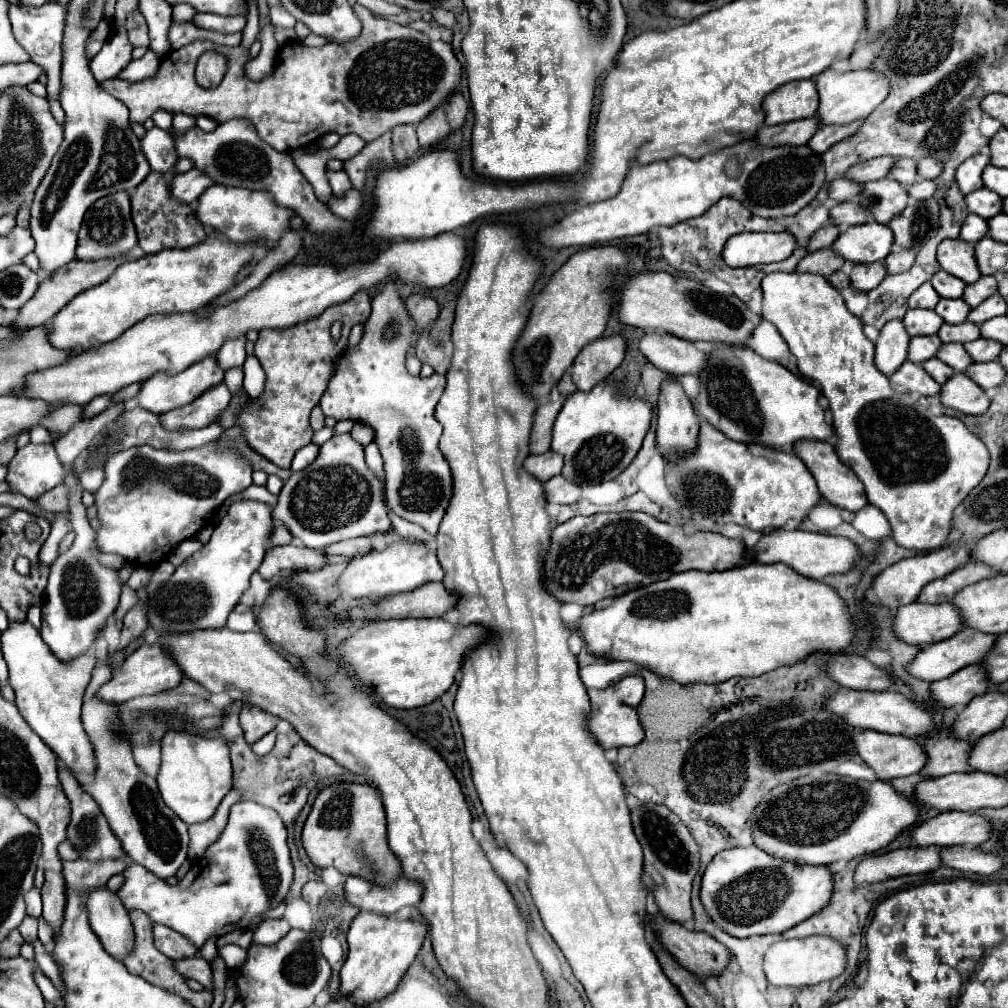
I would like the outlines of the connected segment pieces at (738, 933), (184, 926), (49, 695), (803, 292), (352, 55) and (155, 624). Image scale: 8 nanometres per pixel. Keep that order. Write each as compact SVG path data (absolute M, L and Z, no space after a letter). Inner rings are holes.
M756 846L716 854L700 886L700 900L708 916L736 938L786 932L824 908L828 896L832 896L832 874L826 866L790 864L768 856Z
M250 800L236 802L220 838L176 886L166 884L140 864L130 864L124 870L126 882L118 896L126 910L142 910L152 922L180 932L200 950L208 938L226 934L226 926L252 928L254 916L286 900L294 876L286 838L286 826L272 808Z
M10 624L6 632L2 632L2 654L10 670L10 686L16 694L16 708L20 710L22 718L30 724L30 728L56 752L56 756L76 774L76 776L92 776L96 772L96 756L94 756L94 746L90 744L88 734L84 732L82 726L82 698L84 690L92 678L92 668L94 662L92 654L84 654L72 662L60 662L48 646L42 642L40 632L32 628L32 624Z
M774 272L762 280L762 318L772 322L790 352L798 358L798 370L822 384L822 394L830 402L832 428L838 438L836 454L862 480L866 498L878 506L890 526L898 546L930 552L942 548L948 538L954 508L980 484L988 468L988 450L954 416L934 416L922 408L910 394L898 394L888 378L874 366L874 344L864 336L862 322L844 304L840 292L826 278L798 272Z
M354 4L354 12L362 22L362 32L356 40L340 44L330 42L322 48L308 48L300 40L292 40L280 48L278 64L274 66L272 74L262 80L246 78L244 66L246 62L250 62L250 52L246 48L220 46L210 40L194 40L192 44L166 54L158 76L154 76L152 80L128 82L116 78L104 82L102 88L130 108L130 122L144 124L152 116L152 112L160 108L172 114L176 112L184 112L190 116L206 114L218 122L232 118L248 118L256 126L258 136L280 152L308 146L308 142L310 144L318 142L318 138L322 138L328 132L338 132L340 136L358 134L366 142L372 142L398 124L418 124L428 112L432 112L432 108L436 108L436 104L440 104L440 100L444 100L444 96L448 96L448 92L452 92L452 88L460 88L460 62L456 60L450 44L442 40L434 42L422 32L378 18L360 4ZM208 50L222 52L228 58L228 72L222 84L216 88L202 88L194 80L196 60L200 54Z
M256 500L232 502L226 516L214 528L210 542L178 566L162 588L150 594L146 604L150 628L158 634L224 628L228 614L238 604L244 590L248 590L250 576L262 564L262 556L270 546L270 532L272 508L268 504Z

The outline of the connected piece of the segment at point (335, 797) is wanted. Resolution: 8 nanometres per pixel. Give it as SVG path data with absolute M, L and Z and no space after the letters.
M334 782L330 786L324 786L318 792L312 812L304 824L302 844L306 854L318 868L334 866L346 876L360 876L376 886L390 886L402 874L400 860L388 846L386 814L380 792L370 784L364 786L358 782Z

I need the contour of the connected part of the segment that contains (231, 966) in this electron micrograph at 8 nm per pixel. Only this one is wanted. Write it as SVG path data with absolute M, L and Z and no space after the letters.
M228 944L228 946L220 948L218 954L222 956L222 960L224 960L224 964L226 964L228 970L236 970L236 968L240 968L240 966L244 964L246 956L248 956L248 952L246 952L244 948L234 946L234 944Z

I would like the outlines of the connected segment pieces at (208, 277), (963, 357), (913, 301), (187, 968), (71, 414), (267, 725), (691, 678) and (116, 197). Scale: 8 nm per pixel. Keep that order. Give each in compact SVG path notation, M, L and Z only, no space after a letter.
M210 232L206 240L194 248L170 248L156 256L146 254L138 260L124 262L106 282L84 290L70 302L70 312L74 316L68 316L68 306L64 306L46 324L50 330L50 342L60 350L90 350L98 344L116 340L130 326L150 314L192 312L192 308L204 308L220 294L228 292L238 282L238 276L254 262L254 254L258 260L262 250L268 250L264 242L232 244L222 240L220 234Z
M958 342L942 344L942 348L938 350L936 358L940 358L942 362L946 362L948 366L952 366L958 372L964 372L964 368L968 368L968 364L972 364L972 358L964 350L964 346L958 344Z
M926 282L918 290L912 292L908 304L910 304L910 308L934 308L938 304L938 300L940 300L938 292L932 288L930 282Z
M182 958L178 962L174 962L176 970L188 978L198 980L206 990L214 990L214 982L212 982L212 970L210 964L204 958Z
M62 406L58 408L56 412L48 414L44 420L42 420L42 426L48 428L48 430L60 430L60 432L68 432L76 422L80 422L80 412L82 412L82 406Z
M246 704L240 712L240 726L244 730L248 744L254 744L264 734L274 730L278 720L280 720L278 716L272 716L272 714L264 712L264 710L260 710L258 706L252 706L252 704Z
M750 562L748 566L742 568L732 568L732 570L724 570L724 572L680 572L680 574L672 574L668 580L660 580L656 584L650 586L642 586L636 590L630 590L618 598L612 600L612 604L604 606L604 608L596 608L590 614L584 614L582 618L578 618L576 622L570 624L570 628L584 638L588 652L592 656L602 656L602 658L610 658L610 660L622 660L622 662L634 662L640 666L646 666L650 672L654 672L660 678L670 678L678 684L720 684L726 682L734 676L760 676L764 672L770 672L772 668L780 668L784 664L794 664L796 660L802 660L804 656L812 654L812 652L838 652L844 650L854 634L854 626L850 622L850 614L846 610L844 600L824 582L800 576L798 572L794 572L792 568L788 568L786 564L778 562L778 564L758 564L758 562Z
M114 192L100 200L96 200L84 216L80 234L78 234L78 248L76 258L80 260L100 260L110 258L116 254L132 254L136 250L136 230L130 216L130 194L128 192Z

